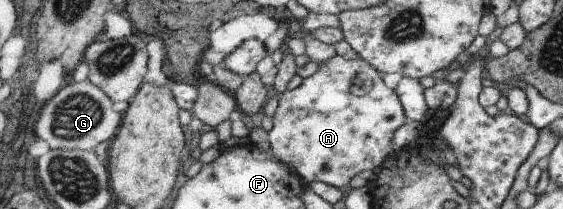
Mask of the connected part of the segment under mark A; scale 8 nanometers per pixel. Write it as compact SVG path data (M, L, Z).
M335 56L319 66L317 72L305 78L298 88L284 92L272 115L272 128L267 132L269 149L304 179L307 185L322 181L333 187L346 189L355 175L380 169L384 161L395 153L393 137L405 123L411 122L400 94L383 83L382 74L367 60Z

